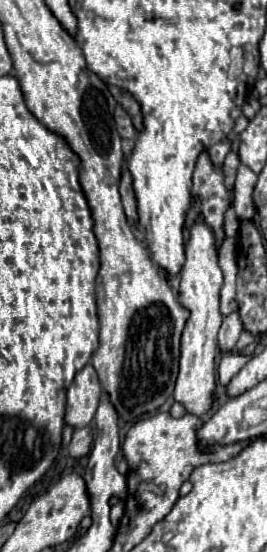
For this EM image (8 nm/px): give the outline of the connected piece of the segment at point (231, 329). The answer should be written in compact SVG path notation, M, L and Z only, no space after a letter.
M233 312L229 316L223 318L223 324L221 324L221 330L219 330L219 350L223 354L231 352L233 346L237 344L239 336L243 332L243 326L241 326L241 320L239 320L239 314Z

